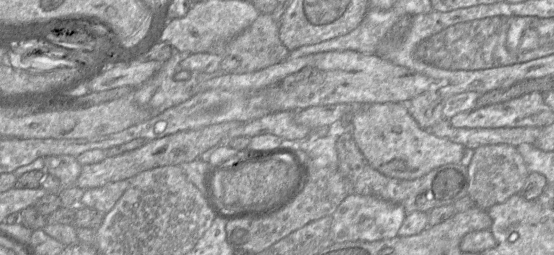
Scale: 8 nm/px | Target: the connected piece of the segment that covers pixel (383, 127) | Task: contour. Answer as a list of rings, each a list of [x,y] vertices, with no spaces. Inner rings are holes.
[[[373,103],[360,106],[350,122],[350,131],[368,163],[382,174],[405,180],[419,178],[432,169],[460,163],[465,147],[420,127],[407,104]]]

